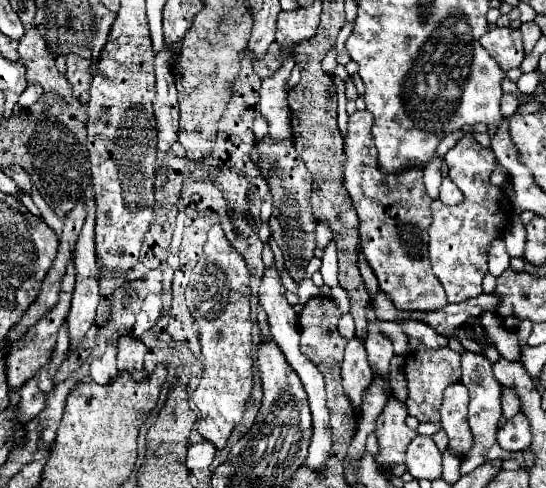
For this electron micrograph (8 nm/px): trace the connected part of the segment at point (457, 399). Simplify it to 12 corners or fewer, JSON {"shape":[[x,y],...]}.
{"shape":[[462,382],[446,388],[440,422],[448,450],[464,458],[474,444]]}

